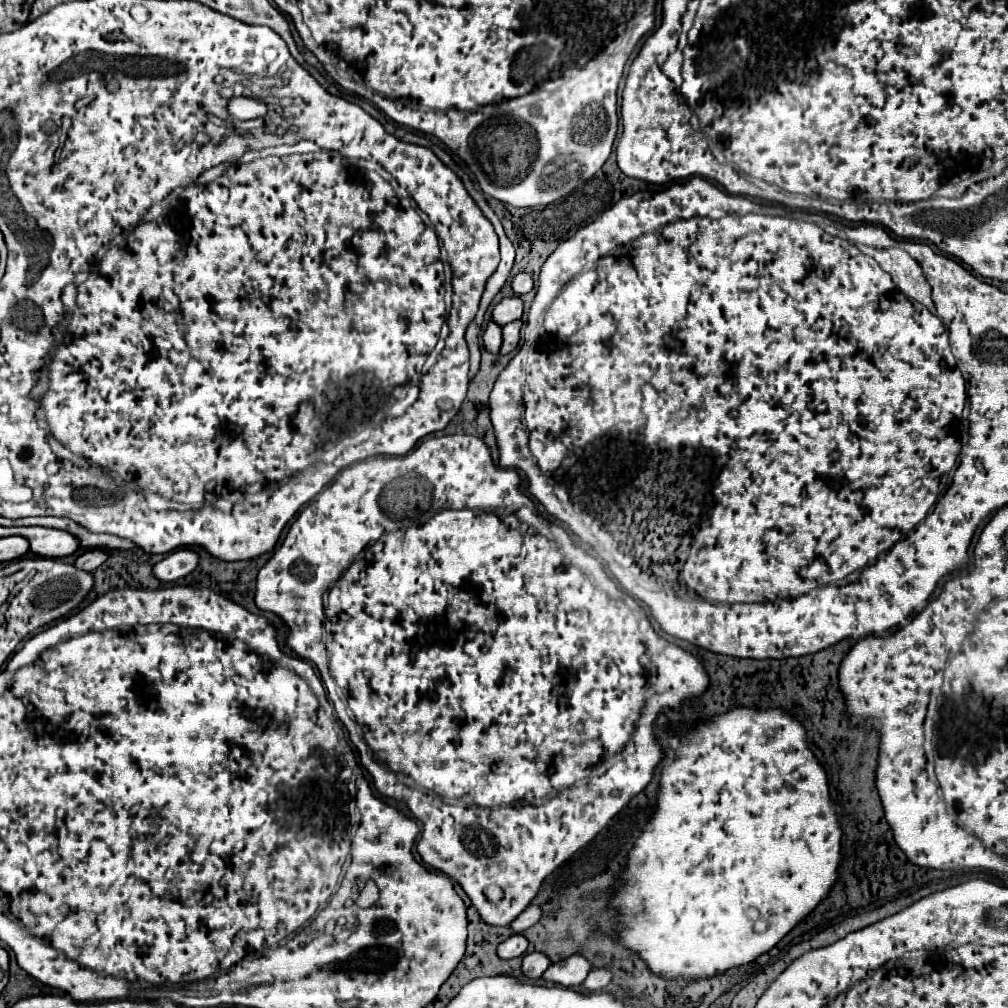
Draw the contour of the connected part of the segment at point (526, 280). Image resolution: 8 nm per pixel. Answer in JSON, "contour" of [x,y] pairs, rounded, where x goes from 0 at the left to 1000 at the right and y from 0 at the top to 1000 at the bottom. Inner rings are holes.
{"contour":[[[522,270],[514,272],[514,274],[508,278],[508,288],[510,288],[510,292],[512,292],[512,294],[524,292],[524,290],[528,288],[528,284],[530,284],[528,274],[526,274],[526,272],[522,272]]]}

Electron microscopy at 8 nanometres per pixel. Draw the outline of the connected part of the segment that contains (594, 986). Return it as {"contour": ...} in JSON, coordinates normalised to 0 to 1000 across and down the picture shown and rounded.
{"contour":[[[587,962],[585,966],[583,966],[583,970],[579,972],[579,980],[583,982],[583,984],[595,984],[603,974],[605,974],[605,970],[607,970],[607,966],[603,964],[603,962]]]}

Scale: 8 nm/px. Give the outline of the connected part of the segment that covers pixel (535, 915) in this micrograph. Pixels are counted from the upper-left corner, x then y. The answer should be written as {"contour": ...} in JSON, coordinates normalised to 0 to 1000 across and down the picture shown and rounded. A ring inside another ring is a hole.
{"contour":[[[524,899],[508,917],[506,917],[506,923],[510,927],[516,927],[520,925],[522,921],[526,921],[528,917],[532,917],[536,913],[536,901],[534,899]]]}

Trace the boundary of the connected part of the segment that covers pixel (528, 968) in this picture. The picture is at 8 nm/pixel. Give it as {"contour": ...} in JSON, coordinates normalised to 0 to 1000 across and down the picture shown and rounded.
{"contour":[[[528,944],[528,946],[522,946],[520,952],[518,952],[518,966],[520,966],[522,970],[532,972],[532,970],[536,970],[536,968],[540,966],[540,962],[542,962],[544,958],[546,958],[546,952],[544,952],[540,946]]]}

